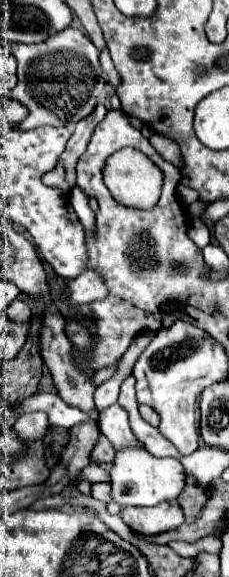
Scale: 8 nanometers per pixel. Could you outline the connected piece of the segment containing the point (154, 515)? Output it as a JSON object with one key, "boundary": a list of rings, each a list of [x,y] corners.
{"boundary":[[[160,503],[154,507],[122,507],[122,521],[136,533],[156,535],[180,527],[184,523],[184,513],[178,503]]]}

